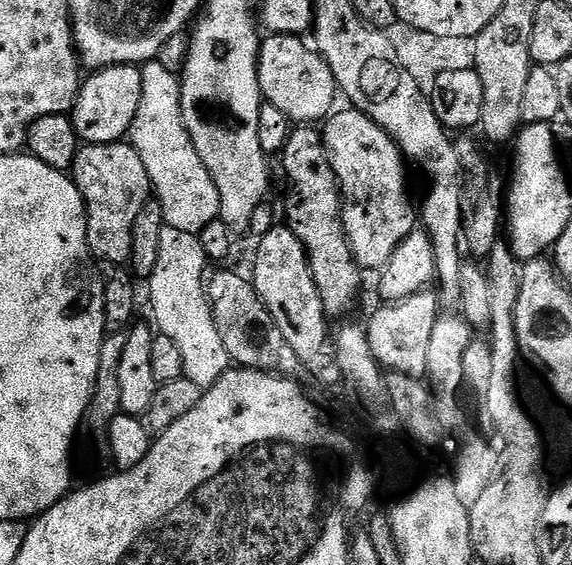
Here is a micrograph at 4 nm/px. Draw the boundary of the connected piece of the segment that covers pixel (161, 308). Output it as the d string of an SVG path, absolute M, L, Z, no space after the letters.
M165 225L158 242L158 267L154 267L146 281L148 301L152 304L151 320L159 336L171 339L177 345L182 355L183 377L190 379L190 383L198 383L198 387L205 391L218 383L230 368L226 346L215 326L212 305L208 300L208 265L210 259L197 234Z

